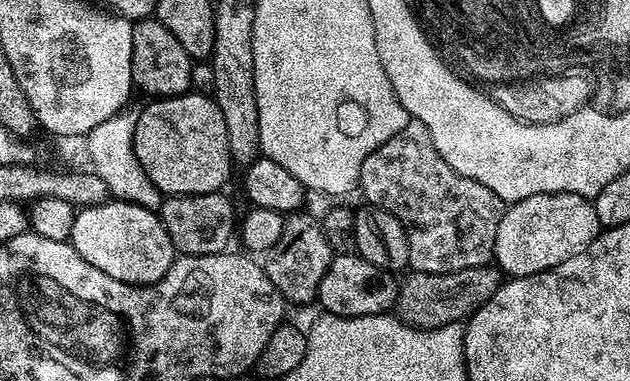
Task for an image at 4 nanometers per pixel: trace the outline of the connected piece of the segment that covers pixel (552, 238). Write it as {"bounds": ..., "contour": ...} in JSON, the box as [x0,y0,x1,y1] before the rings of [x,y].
{"bounds":[493,192,602,278],"contour":[[[570,192],[531,194],[531,198],[514,200],[506,207],[499,230],[495,230],[493,260],[509,278],[539,274],[587,250],[602,231],[599,214],[595,214],[590,197]]]}

